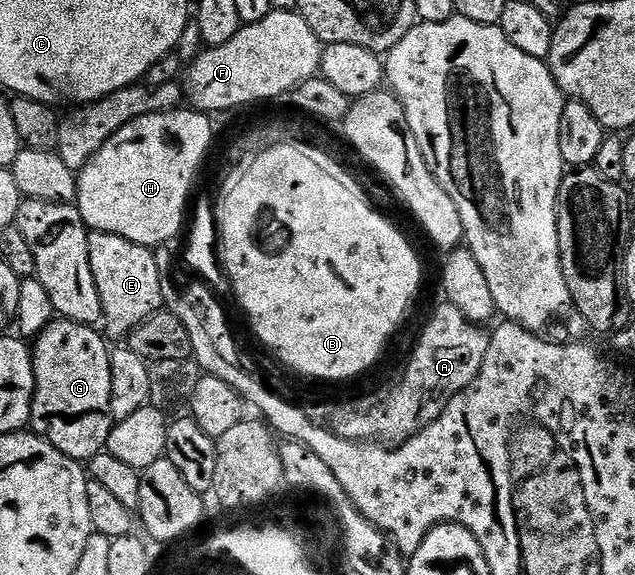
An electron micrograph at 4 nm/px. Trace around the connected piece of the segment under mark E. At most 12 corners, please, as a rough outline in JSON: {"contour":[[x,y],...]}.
{"contour":[[90,231],[105,334],[122,341],[163,310],[160,259]]}

